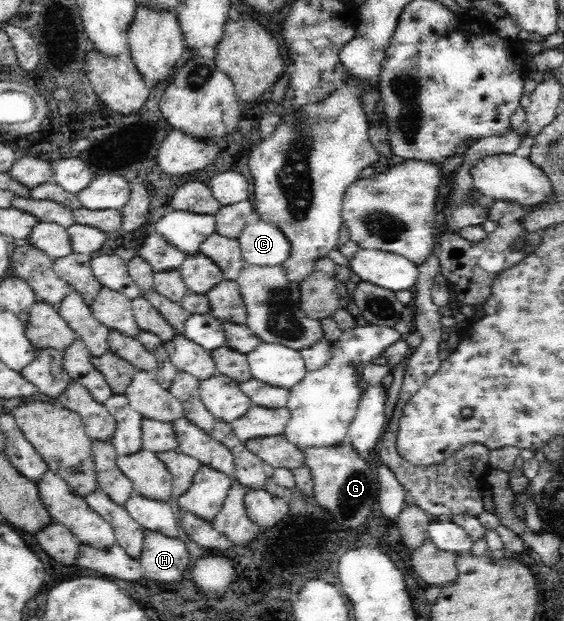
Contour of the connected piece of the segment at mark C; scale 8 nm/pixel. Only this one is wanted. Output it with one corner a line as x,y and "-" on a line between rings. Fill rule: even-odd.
258,219
247,224
237,240
247,265
274,267
289,258
289,239
286,239
278,225
270,224
266,220

